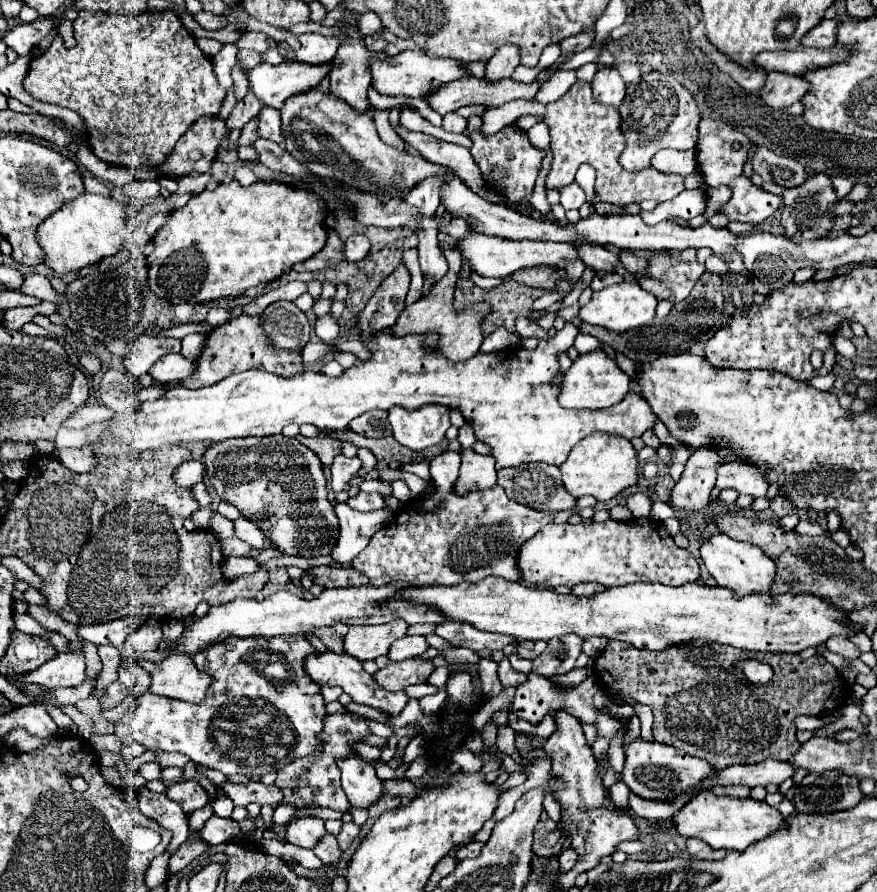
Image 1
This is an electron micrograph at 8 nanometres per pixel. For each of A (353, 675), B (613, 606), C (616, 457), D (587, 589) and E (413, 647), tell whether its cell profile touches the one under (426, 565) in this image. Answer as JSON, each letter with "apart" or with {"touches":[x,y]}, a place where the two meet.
{"A":"apart","B":{"touches":[465,581]},"C":{"touches":[590,495]},"D":"apart","E":"apart"}

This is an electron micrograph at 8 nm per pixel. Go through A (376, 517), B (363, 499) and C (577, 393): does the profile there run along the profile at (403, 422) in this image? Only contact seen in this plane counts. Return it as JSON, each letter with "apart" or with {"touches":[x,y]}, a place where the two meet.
{"A":"apart","B":"apart","C":"apart"}

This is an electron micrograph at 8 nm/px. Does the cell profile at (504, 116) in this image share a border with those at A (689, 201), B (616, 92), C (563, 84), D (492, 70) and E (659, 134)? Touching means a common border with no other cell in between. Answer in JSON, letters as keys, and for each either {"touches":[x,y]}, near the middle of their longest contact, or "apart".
{"A":{"touches":[672,198]},"B":{"touches":[597,101]},"C":{"touches":[557,99]},"D":"apart","E":{"touches":[624,148]}}

